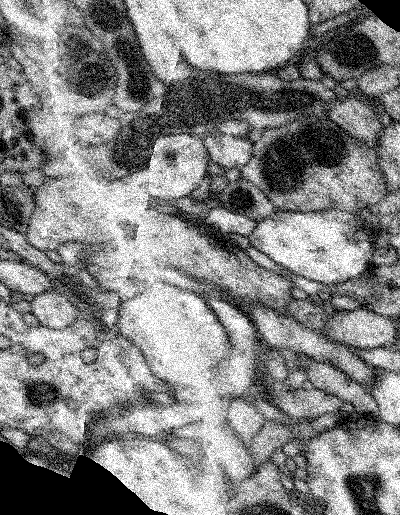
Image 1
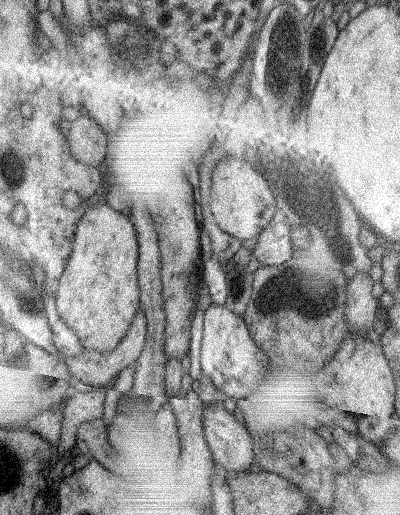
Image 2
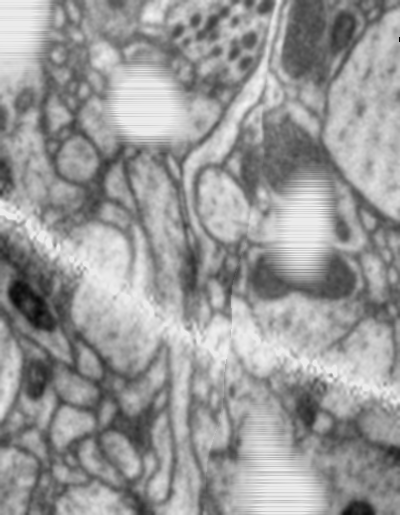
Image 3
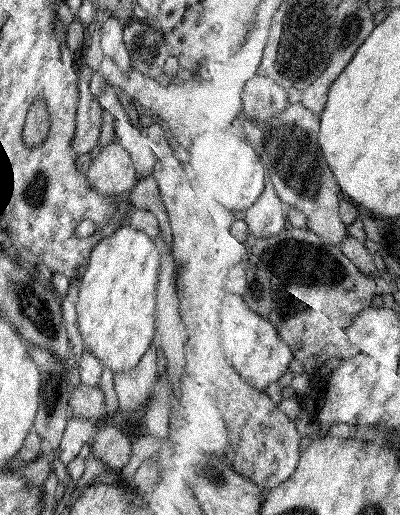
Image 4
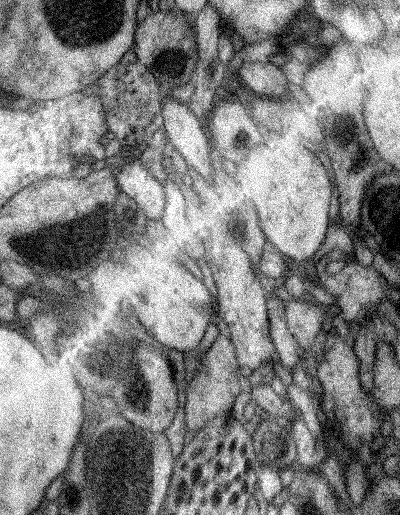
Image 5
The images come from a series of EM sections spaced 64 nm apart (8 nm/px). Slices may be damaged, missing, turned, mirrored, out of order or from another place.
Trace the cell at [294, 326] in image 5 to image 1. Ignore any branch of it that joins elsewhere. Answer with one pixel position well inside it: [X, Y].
[53, 310]

